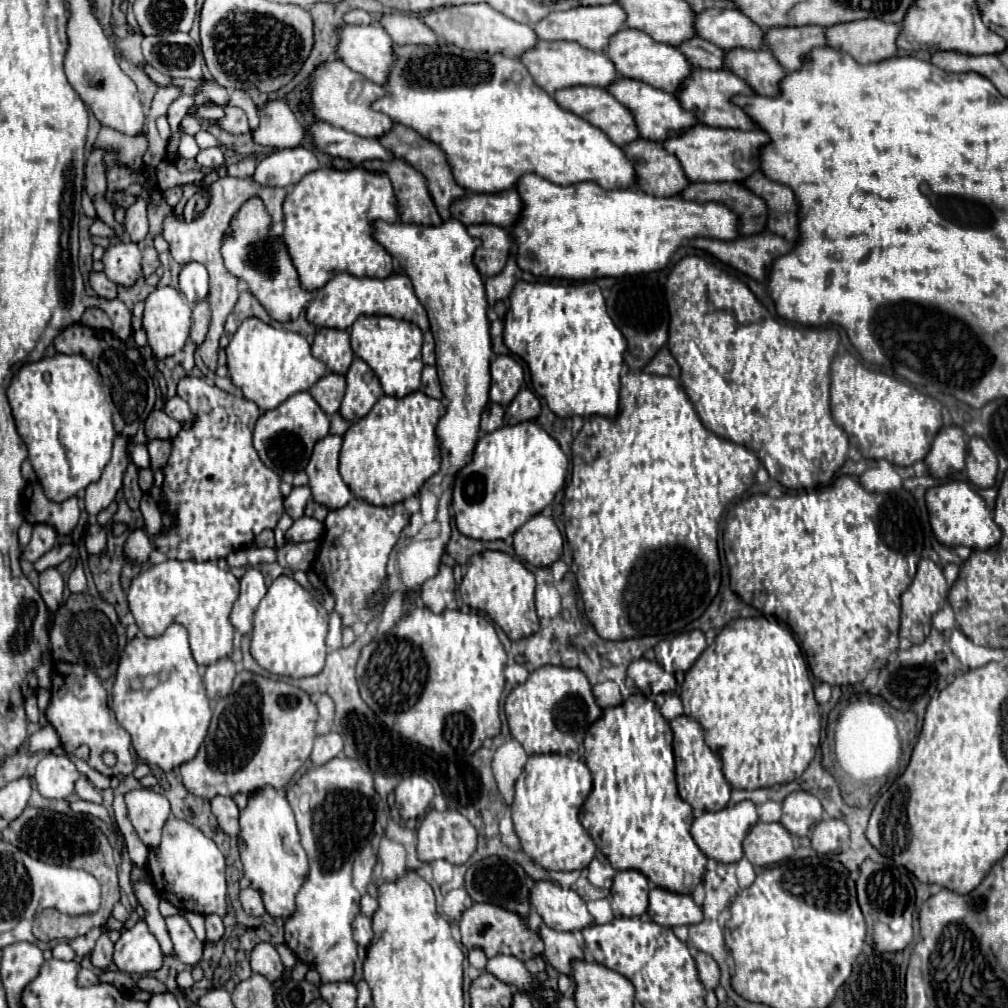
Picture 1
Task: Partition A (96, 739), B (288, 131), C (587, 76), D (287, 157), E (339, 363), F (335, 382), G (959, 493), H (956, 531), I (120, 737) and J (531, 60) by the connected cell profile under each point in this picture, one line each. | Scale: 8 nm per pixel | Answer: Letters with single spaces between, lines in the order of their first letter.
A I
B
C J
D
E
F
G H

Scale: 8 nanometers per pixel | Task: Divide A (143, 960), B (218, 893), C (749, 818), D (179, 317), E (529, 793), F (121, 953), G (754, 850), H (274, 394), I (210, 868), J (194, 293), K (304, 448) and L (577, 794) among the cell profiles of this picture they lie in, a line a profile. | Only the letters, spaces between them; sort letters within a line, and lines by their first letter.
A F
B I
C
D
E L
G
H
J
K

